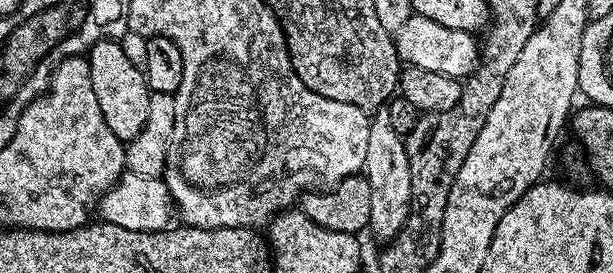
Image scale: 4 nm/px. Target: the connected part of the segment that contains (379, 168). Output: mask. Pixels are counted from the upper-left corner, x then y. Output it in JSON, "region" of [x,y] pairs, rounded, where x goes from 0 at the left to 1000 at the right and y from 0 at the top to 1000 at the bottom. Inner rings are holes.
{"region":[[[628,399],[608,410],[600,473],[600,575],[594,637],[600,678],[607,689],[607,780],[604,784],[602,857],[610,857],[622,883],[635,883],[649,864],[649,846],[659,839],[669,777],[672,736],[672,634],[666,604],[666,560],[662,557],[662,516],[657,495],[639,473],[639,440],[635,436]]]}

